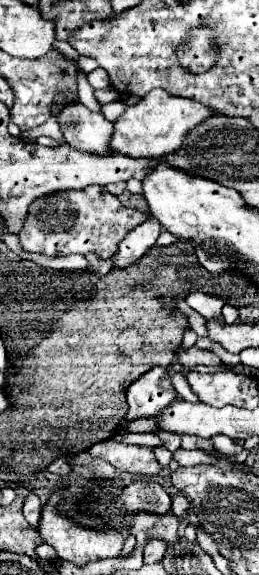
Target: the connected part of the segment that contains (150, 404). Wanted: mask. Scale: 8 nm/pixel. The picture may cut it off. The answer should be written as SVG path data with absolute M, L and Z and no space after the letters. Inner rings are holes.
M154 366L138 380L134 380L132 386L128 386L126 400L130 408L126 418L136 420L142 416L156 416L174 400L174 396L176 396L176 390L170 382L168 370Z

